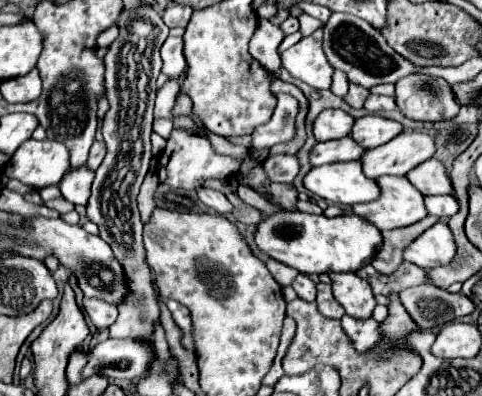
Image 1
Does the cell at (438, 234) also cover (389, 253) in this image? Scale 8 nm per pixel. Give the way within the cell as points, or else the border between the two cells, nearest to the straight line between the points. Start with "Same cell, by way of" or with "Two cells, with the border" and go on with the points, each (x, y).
Two cells, with the border (404, 260), (403, 251), (409, 246), (409, 243), (440, 220)

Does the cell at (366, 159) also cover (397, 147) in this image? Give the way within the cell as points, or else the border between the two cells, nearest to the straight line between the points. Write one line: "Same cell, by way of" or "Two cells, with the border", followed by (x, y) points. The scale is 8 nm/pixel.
Same cell, by way of (381, 154)

